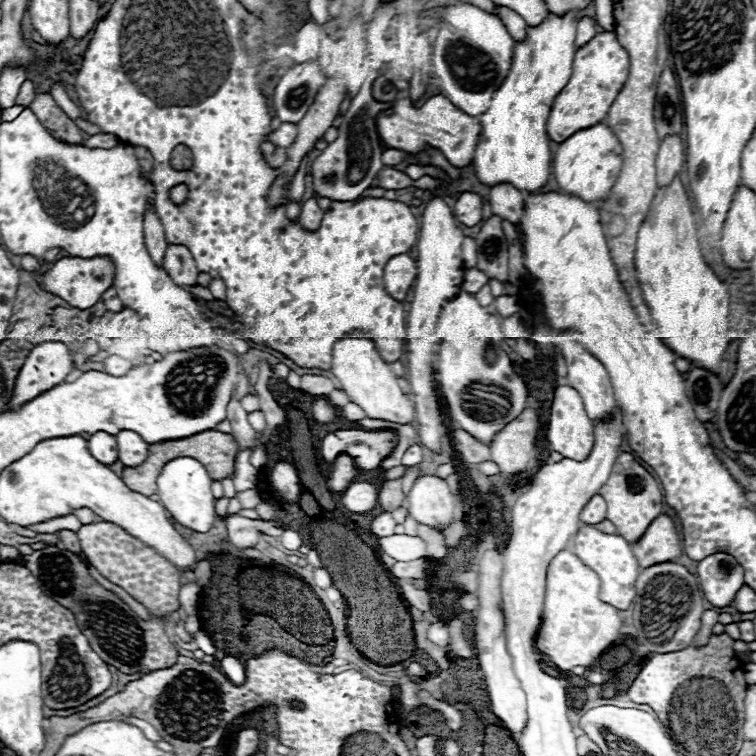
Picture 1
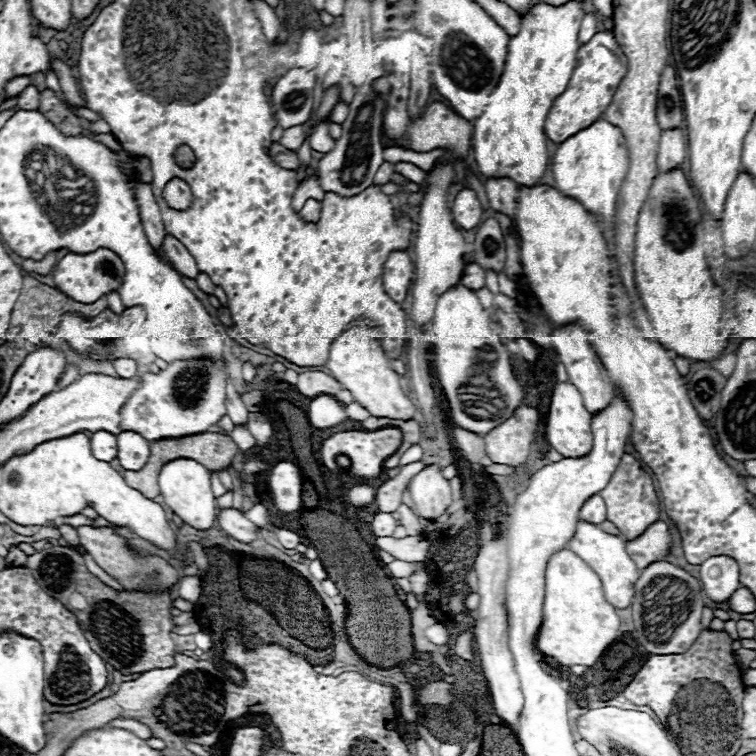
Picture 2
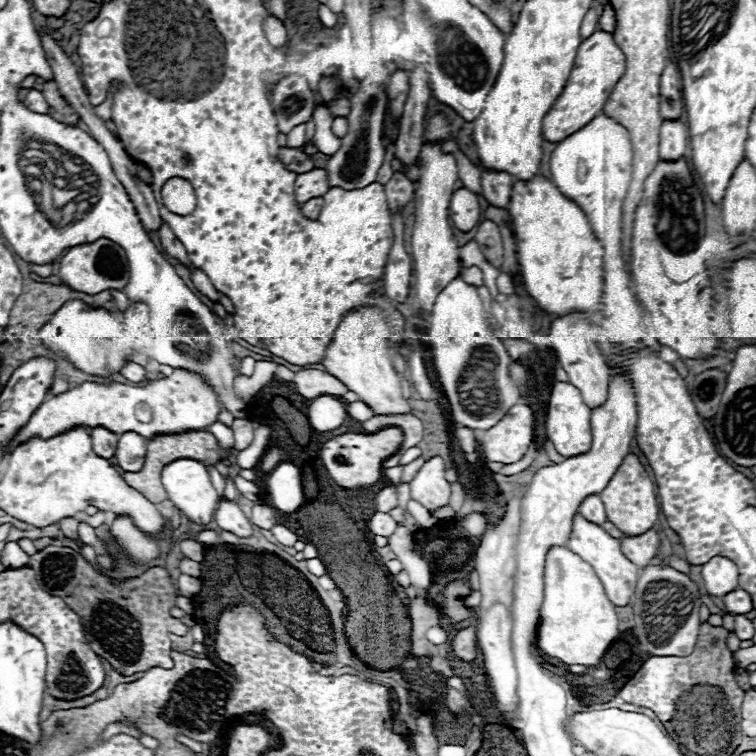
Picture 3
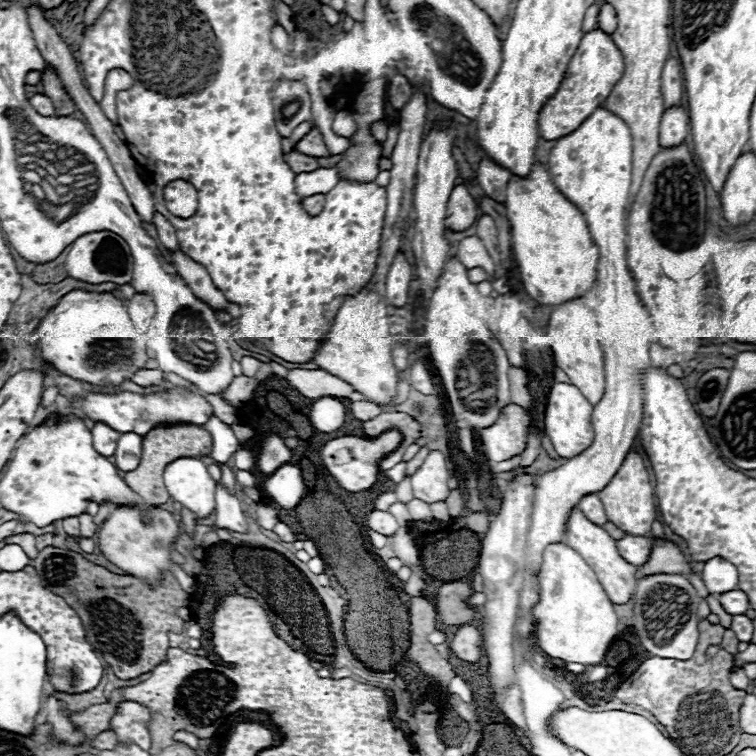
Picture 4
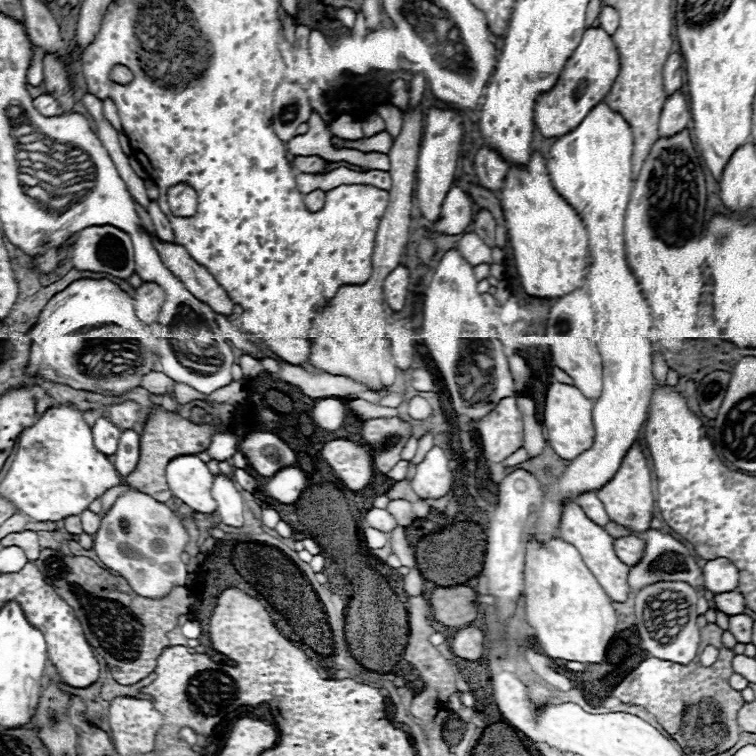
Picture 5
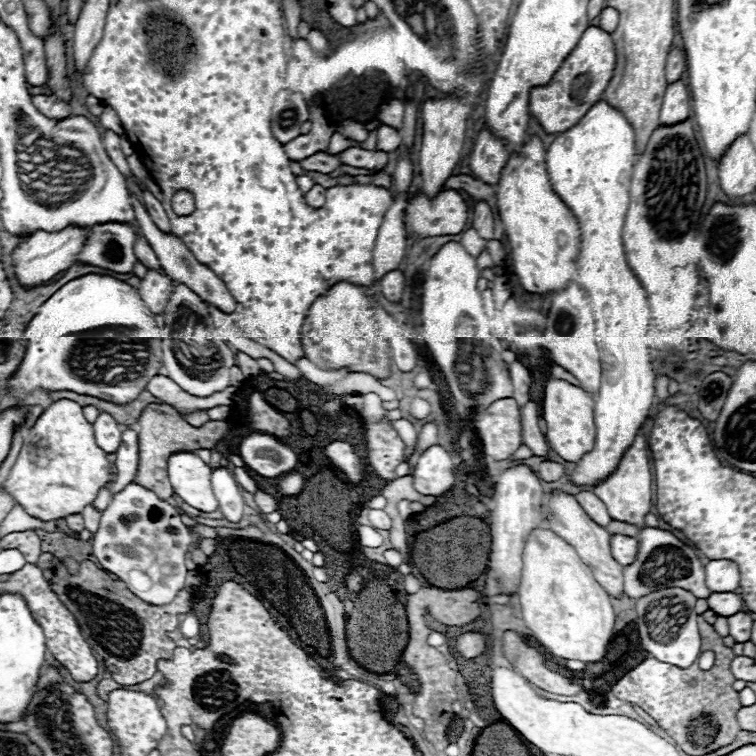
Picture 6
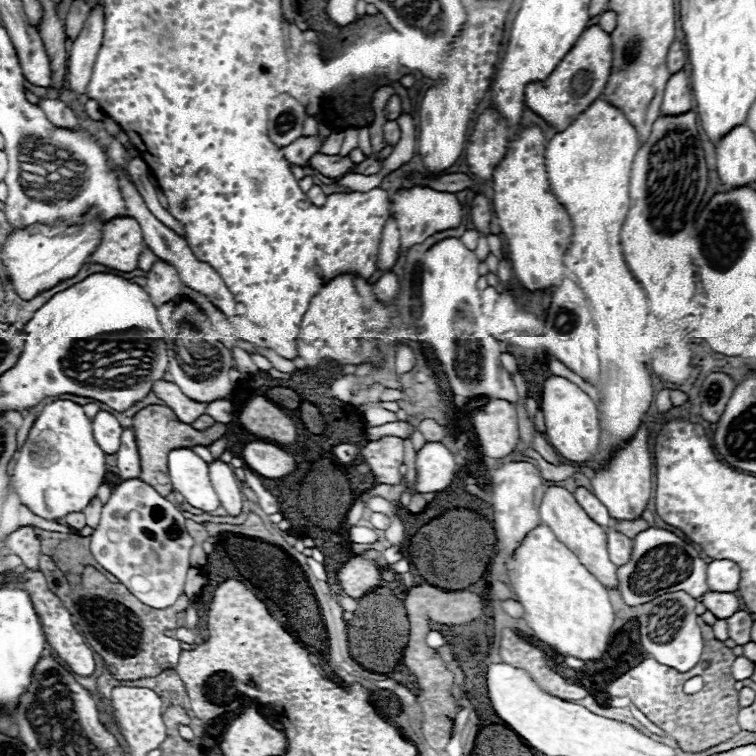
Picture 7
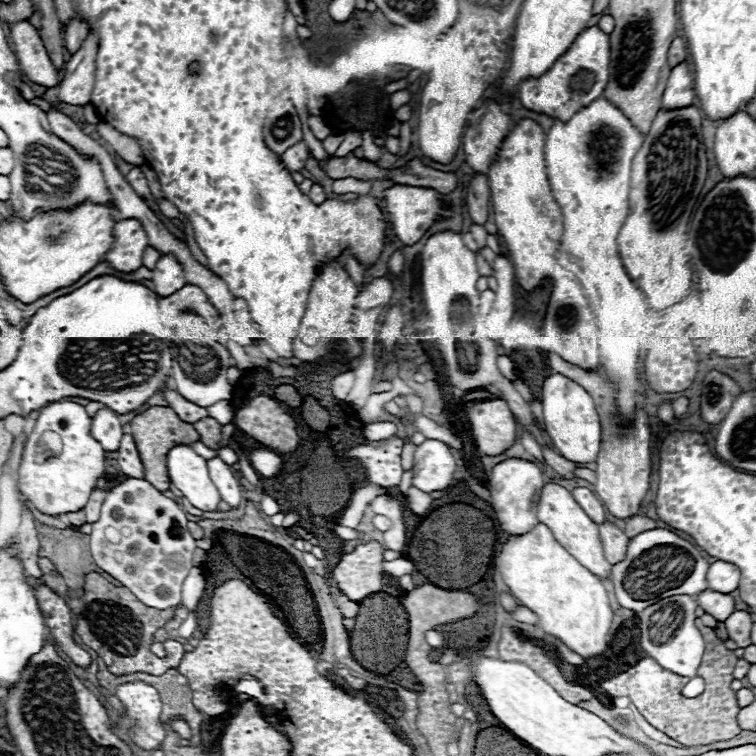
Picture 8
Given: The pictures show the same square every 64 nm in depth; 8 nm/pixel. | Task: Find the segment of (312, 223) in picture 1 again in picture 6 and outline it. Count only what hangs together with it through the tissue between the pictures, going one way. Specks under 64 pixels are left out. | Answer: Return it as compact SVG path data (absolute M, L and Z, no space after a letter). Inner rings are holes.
M314 186L310 192L306 192L304 196L306 196L306 204L308 206L312 206L312 208L320 208L320 206L324 206L324 188L322 186Z

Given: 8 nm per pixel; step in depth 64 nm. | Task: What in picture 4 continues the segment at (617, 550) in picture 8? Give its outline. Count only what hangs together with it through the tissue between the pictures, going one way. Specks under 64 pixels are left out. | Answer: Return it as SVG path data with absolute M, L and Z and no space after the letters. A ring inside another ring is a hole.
M628 534L622 540L618 540L618 552L622 554L622 558L626 558L626 562L634 566L642 566L650 558L652 544L654 544L652 536L630 536Z

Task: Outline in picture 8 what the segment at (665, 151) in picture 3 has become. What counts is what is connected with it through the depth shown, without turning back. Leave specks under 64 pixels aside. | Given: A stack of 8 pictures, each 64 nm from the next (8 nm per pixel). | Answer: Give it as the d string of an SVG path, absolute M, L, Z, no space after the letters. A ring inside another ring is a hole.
M686 62L682 66L672 68L664 96L662 96L662 108L664 110L676 110L676 108L686 108L692 106L696 100L694 94L694 80L688 72Z

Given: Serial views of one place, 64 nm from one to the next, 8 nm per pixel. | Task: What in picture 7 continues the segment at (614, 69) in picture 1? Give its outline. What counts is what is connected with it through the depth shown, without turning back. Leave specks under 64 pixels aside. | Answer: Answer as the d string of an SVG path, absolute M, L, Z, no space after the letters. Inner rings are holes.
M590 26L584 30L574 44L574 48L562 58L556 70L544 82L532 82L526 86L526 106L542 116L550 126L556 130L564 130L576 120L594 100L598 100L604 92L604 86L610 78L612 70L612 40L610 34L604 32L600 26ZM572 82L578 82L572 84Z

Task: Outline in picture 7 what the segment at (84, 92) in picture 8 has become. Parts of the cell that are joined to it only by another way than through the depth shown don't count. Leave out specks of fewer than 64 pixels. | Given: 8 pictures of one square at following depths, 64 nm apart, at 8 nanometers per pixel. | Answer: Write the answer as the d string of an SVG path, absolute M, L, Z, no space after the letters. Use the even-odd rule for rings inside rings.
M94 4L88 12L84 28L80 30L80 36L74 40L70 48L68 58L68 86L76 94L86 92L86 84L90 80L92 66L98 48L102 44L102 32L104 32L104 8L100 4Z

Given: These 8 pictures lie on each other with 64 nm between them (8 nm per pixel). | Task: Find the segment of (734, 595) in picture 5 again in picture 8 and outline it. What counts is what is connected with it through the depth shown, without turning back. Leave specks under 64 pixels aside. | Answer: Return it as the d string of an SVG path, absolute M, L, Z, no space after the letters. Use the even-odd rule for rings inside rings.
M704 590L702 594L698 594L698 598L694 598L698 602L698 606L704 608L706 614L712 614L718 622L724 622L736 608L736 602L730 594L718 594L714 590Z

